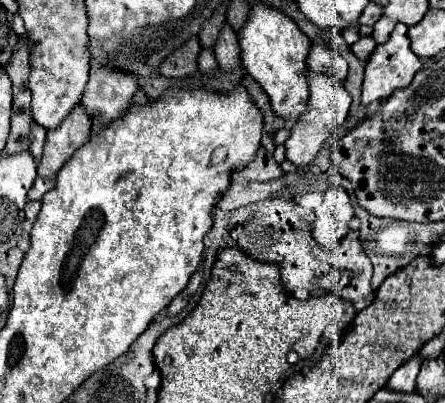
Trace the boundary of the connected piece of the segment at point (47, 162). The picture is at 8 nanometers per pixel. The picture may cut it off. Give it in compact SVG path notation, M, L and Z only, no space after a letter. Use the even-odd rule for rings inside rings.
M77 105L57 129L47 131L45 151L37 165L39 179L35 179L35 185L27 195L29 201L41 201L41 197L55 187L59 169L85 141L89 141L89 121L85 121L85 113L81 113L81 105Z

